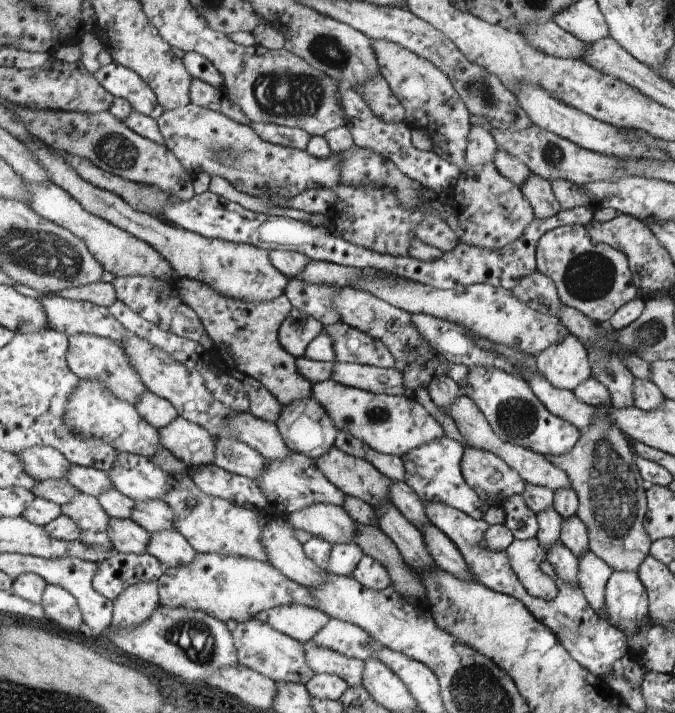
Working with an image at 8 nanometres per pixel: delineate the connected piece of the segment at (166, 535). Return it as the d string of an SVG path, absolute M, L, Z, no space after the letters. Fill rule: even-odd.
M177 527L150 533L147 552L156 556L166 567L189 564L198 553Z

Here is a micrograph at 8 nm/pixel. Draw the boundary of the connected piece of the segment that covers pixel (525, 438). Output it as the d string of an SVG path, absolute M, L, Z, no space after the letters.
M485 365L469 367L469 372L462 386L462 392L479 405L489 424L506 443L533 449L536 453L541 453L542 455L560 455L569 452L581 438L580 430L574 424L571 424L570 421L552 413L546 407L546 404L543 404L543 401L533 392L527 380L508 373L506 370L501 370L497 367L486 367Z

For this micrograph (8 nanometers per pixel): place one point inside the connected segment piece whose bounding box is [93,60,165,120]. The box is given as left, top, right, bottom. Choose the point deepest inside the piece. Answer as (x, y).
(120, 80)

